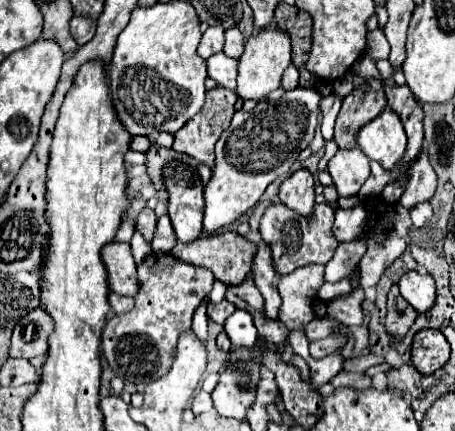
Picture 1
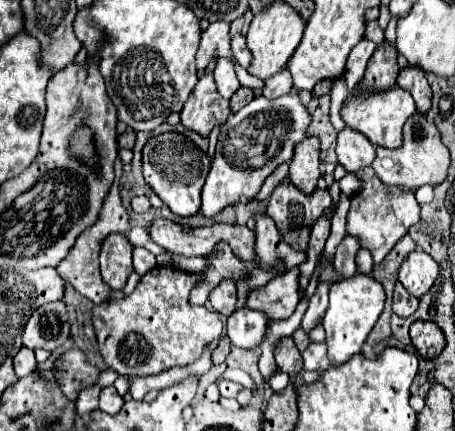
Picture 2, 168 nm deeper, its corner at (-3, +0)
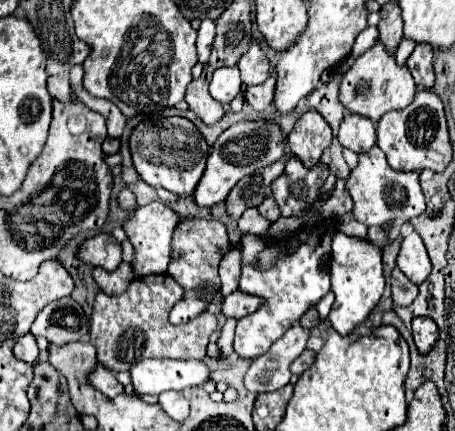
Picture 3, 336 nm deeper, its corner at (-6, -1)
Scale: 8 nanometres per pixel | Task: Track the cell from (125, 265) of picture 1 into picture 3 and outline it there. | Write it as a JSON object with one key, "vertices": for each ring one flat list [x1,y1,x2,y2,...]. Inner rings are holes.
{"vertices":[[100,232,88,240,84,240,76,252,78,260,92,264,92,266,100,266,104,270,116,270,120,260,122,260,122,248,120,242,116,242,110,234]]}

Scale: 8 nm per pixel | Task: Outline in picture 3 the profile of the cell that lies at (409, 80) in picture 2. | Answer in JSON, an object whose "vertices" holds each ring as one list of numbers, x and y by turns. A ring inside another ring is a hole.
{"vertices":[[418,44,410,58,406,60,406,66,410,68,416,84,420,88,432,88,434,86,434,70,432,70,432,46,430,44]]}

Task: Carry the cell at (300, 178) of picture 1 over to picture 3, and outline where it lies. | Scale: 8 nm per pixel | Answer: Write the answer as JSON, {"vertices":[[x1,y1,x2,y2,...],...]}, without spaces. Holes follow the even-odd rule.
{"vertices":[[318,110,304,112,288,136,290,152,298,156,308,168,320,162,320,156,330,146,330,140,332,130]]}

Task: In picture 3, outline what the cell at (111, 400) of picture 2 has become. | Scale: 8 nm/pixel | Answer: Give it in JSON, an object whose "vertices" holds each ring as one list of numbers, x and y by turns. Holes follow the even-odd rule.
{"vertices":[[98,364,98,368,92,368,88,372,88,380,90,380,90,384,94,388,98,388,106,396,116,396,116,394,120,394,124,390,124,386,116,380,114,372,110,372,108,368,104,368,100,364]]}

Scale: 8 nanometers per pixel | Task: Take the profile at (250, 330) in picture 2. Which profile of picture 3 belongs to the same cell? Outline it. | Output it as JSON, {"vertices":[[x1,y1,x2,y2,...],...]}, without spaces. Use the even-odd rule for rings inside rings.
{"vertices":[[322,220,312,232,306,236,302,244,298,244,292,252,280,252,276,266,268,270,260,270,258,256,266,248,264,240,254,234,242,236,242,276,239,290,252,296,260,296,264,302,254,314,244,316,236,324,234,336,234,352,240,358,258,358,268,352,268,348,294,324,298,322,310,308,314,308,328,292,330,292,330,256,332,256,332,236,336,232,336,220]]}

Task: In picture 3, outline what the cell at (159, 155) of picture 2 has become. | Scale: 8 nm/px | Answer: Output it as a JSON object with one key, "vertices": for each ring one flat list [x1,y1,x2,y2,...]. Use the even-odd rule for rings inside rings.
{"vertices":[[170,116,160,120,144,120,130,134,130,154,140,178,150,186,162,186,180,196,192,194,204,168,208,156,208,144,200,130,182,116]]}

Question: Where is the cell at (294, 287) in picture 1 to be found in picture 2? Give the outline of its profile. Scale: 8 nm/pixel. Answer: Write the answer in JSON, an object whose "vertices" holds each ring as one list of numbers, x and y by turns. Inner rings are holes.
{"vertices":[[293,267,285,275,271,279,267,285,253,289,245,305,265,311,271,319,277,321,291,317,299,303,299,275,299,267]]}

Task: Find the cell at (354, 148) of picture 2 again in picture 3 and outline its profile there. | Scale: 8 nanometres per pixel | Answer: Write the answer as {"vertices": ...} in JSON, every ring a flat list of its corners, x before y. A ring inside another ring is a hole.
{"vertices":[[346,114,340,122,338,140,356,154,366,152,366,148,376,144,376,124,362,114]]}

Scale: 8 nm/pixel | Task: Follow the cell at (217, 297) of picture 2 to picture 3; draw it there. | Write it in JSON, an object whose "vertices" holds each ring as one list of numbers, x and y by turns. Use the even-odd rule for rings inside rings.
{"vertices":[[232,246,220,262,220,280,224,296,238,290,238,276,240,276,240,250]]}

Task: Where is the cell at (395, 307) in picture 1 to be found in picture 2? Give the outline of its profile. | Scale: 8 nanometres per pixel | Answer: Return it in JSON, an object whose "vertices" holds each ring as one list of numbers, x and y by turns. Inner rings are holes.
{"vertices":[[397,281,395,293,393,293,393,313,399,317,409,317,415,313,419,305,419,299,415,299,411,293,405,291,405,287]]}

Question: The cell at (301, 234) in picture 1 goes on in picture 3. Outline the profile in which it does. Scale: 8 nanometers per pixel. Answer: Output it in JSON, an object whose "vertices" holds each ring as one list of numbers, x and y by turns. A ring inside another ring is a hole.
{"vertices":[[288,154,284,172,272,182,272,196,276,198,282,216,300,216,318,200,318,188,328,178,328,166,318,162,306,168,294,154]]}

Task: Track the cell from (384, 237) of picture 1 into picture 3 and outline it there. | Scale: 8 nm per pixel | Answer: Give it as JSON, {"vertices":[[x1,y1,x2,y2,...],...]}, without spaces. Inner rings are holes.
{"vertices":[[372,146,368,152,362,152,358,158,358,166,350,172,346,180,346,190,354,200,354,216,364,224,386,224,388,226,388,242,400,236,400,226,410,218,424,212,424,194,418,182,418,172,396,172,386,162,386,154]]}

